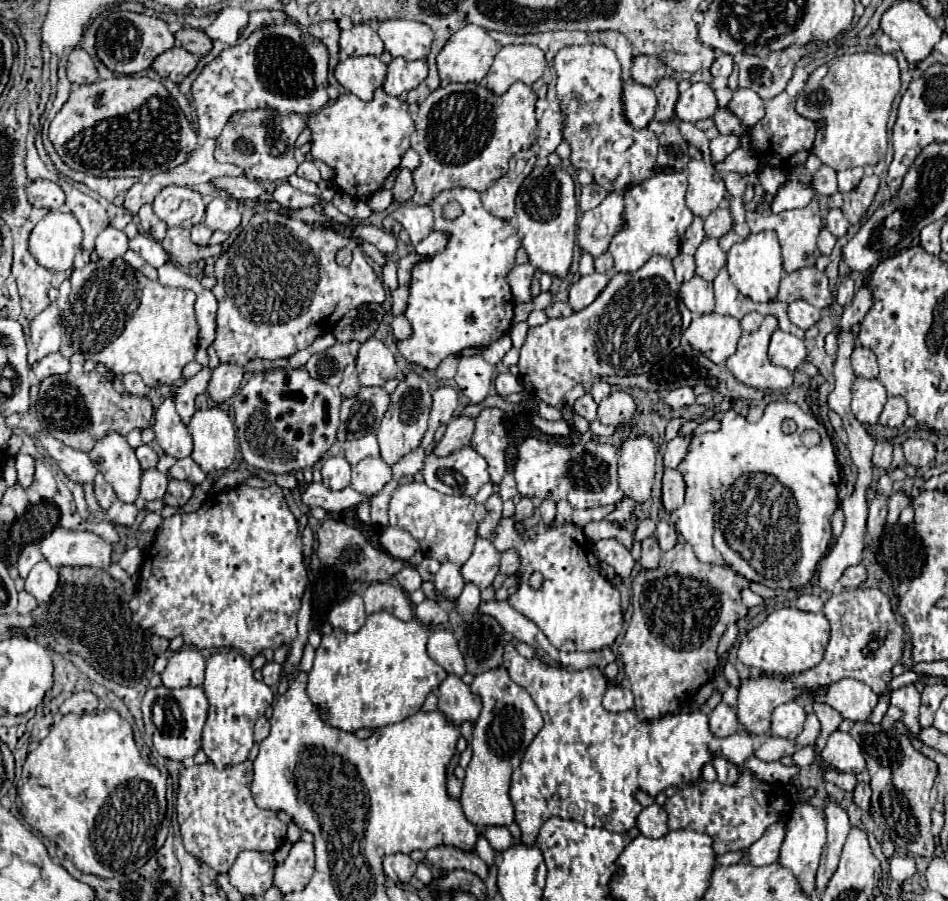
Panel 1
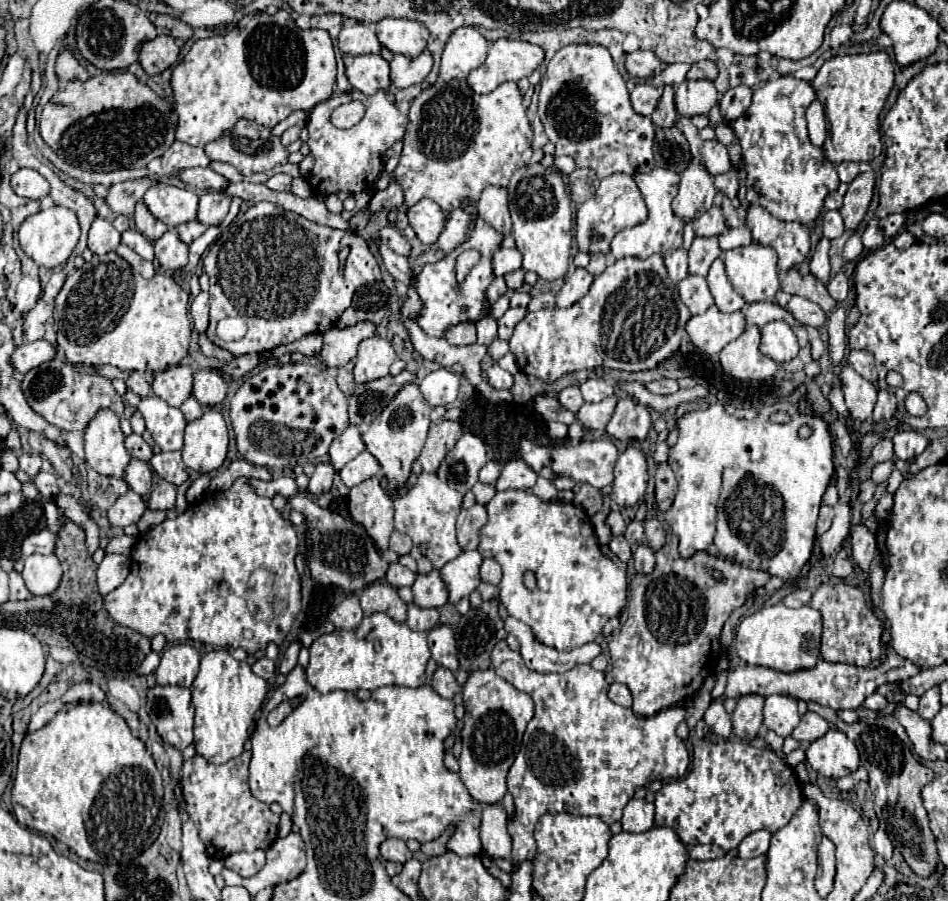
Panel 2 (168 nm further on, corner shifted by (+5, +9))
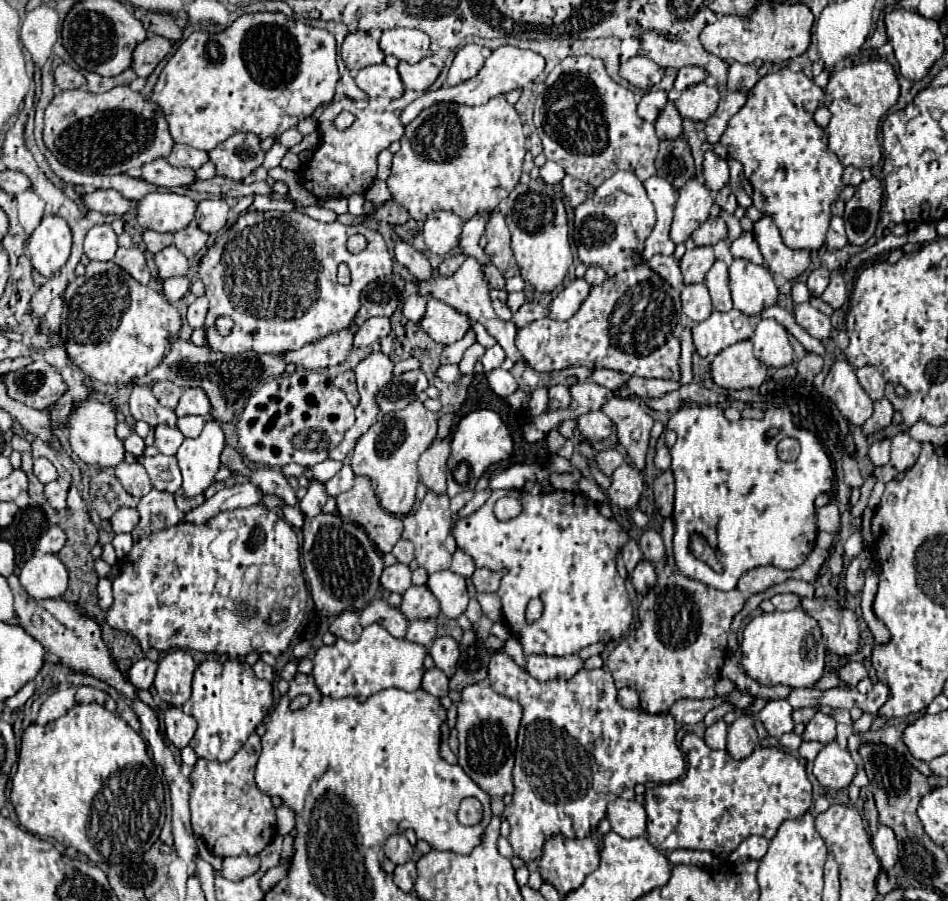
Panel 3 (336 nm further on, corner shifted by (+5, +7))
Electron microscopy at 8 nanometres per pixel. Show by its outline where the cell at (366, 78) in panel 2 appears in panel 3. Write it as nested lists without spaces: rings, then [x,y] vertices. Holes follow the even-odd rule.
[[[381,65],[365,67],[355,77],[357,85],[369,95],[369,97],[387,97],[387,99],[399,99],[405,93],[403,81],[397,73],[397,69]]]

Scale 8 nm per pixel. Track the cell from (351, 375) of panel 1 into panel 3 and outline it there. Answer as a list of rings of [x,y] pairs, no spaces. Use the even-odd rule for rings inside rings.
[[[345,371],[345,373],[337,375],[333,383],[335,383],[335,387],[339,387],[339,389],[347,395],[347,399],[349,399],[349,403],[351,403],[353,407],[357,407],[357,405],[359,405],[359,393],[357,393],[355,373],[353,373],[353,371]]]

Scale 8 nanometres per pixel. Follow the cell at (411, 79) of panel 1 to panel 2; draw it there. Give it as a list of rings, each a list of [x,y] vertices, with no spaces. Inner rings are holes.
[[[425,49],[421,55],[411,59],[405,55],[395,55],[389,65],[391,65],[391,85],[397,89],[403,89],[403,87],[421,83],[431,71],[433,59],[431,59],[431,53]]]

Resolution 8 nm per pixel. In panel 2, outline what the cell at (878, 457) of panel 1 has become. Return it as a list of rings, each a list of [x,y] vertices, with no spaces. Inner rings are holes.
[[[885,437],[883,441],[879,441],[879,443],[873,447],[871,457],[873,457],[875,463],[881,463],[881,461],[887,461],[887,459],[893,459],[895,455],[893,455],[893,443],[891,443],[891,439]]]

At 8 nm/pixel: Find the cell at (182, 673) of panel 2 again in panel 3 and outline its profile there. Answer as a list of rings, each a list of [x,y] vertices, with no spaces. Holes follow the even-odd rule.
[[[175,649],[169,651],[161,661],[155,677],[155,689],[159,697],[169,705],[183,705],[191,697],[191,679],[195,671],[195,661],[189,651]]]

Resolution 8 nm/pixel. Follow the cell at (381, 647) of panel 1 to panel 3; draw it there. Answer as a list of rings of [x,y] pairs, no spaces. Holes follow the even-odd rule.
[[[369,625],[357,643],[337,639],[333,647],[323,645],[313,659],[313,677],[317,689],[329,697],[369,697],[383,689],[395,687],[403,691],[417,691],[425,673],[423,659],[427,649],[407,639],[395,639],[381,625]]]

